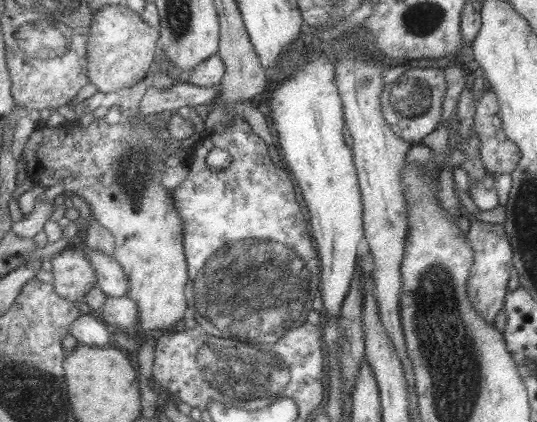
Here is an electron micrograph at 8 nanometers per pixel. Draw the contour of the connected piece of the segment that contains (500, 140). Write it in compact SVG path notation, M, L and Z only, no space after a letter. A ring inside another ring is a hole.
M494 90L482 94L475 107L475 132L480 140L480 154L486 171L511 174L521 158L518 144L504 131L500 104Z

